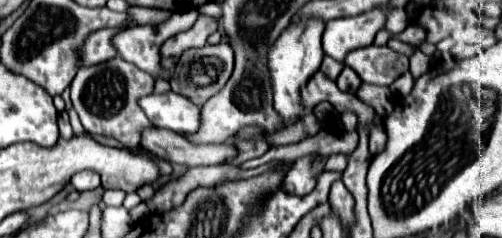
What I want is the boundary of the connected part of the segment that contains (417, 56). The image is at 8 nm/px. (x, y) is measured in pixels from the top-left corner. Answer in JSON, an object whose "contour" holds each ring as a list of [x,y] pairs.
{"contour":[[[417,48],[414,54],[409,58],[409,62],[409,70],[413,78],[418,78],[418,76],[421,76],[432,67],[431,57],[421,52],[419,48]]]}

